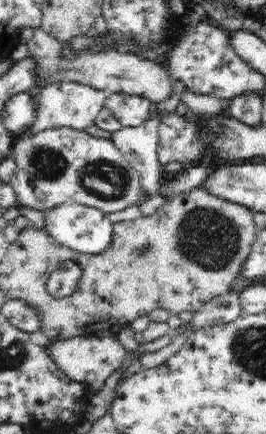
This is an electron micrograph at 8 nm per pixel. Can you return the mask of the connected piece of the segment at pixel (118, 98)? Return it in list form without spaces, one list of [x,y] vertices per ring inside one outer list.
[[[108,93],[105,108],[112,112],[122,126],[133,127],[140,126],[151,118],[152,103],[143,96]]]

